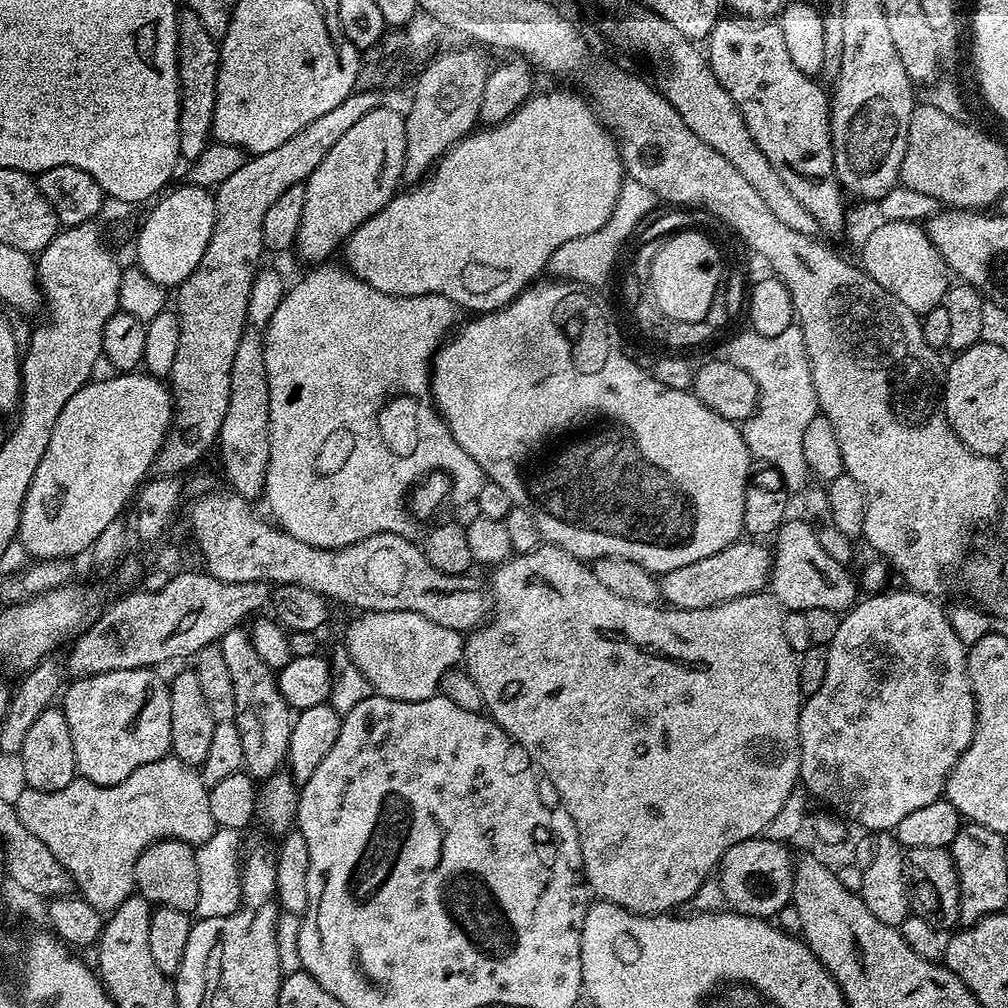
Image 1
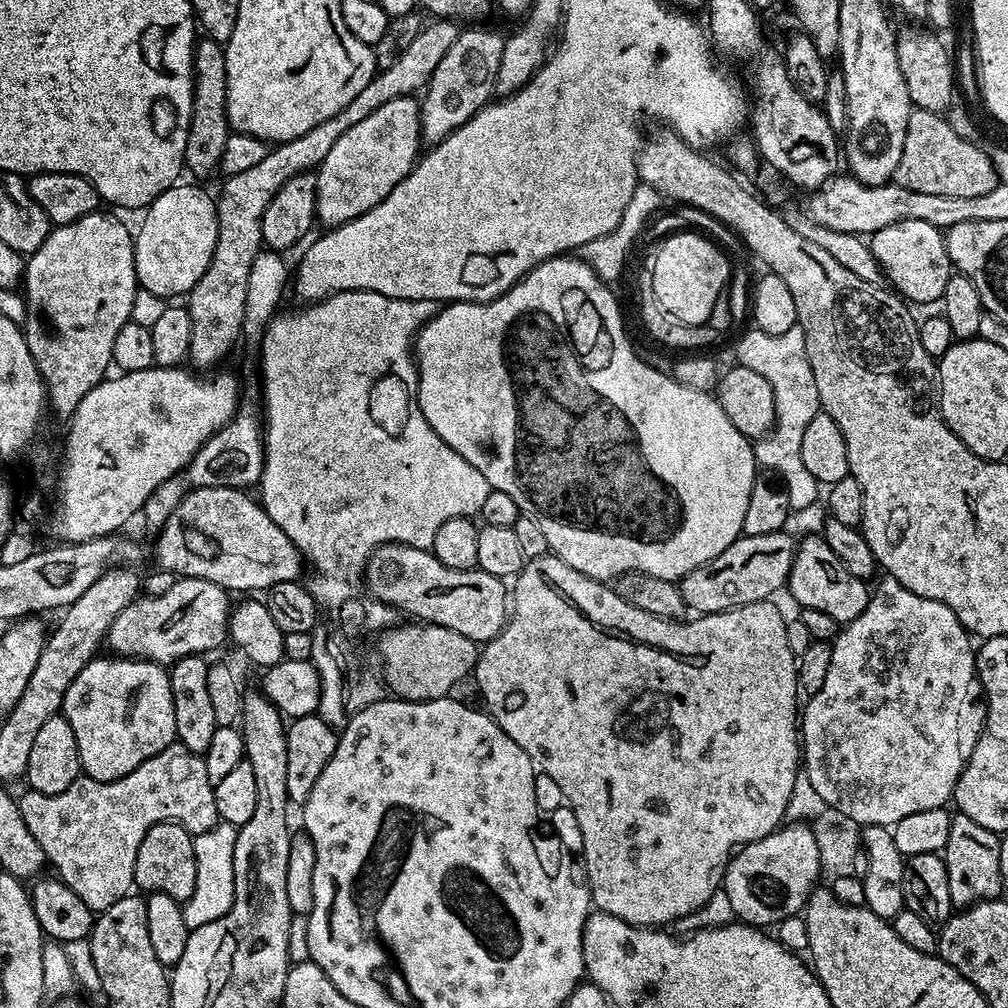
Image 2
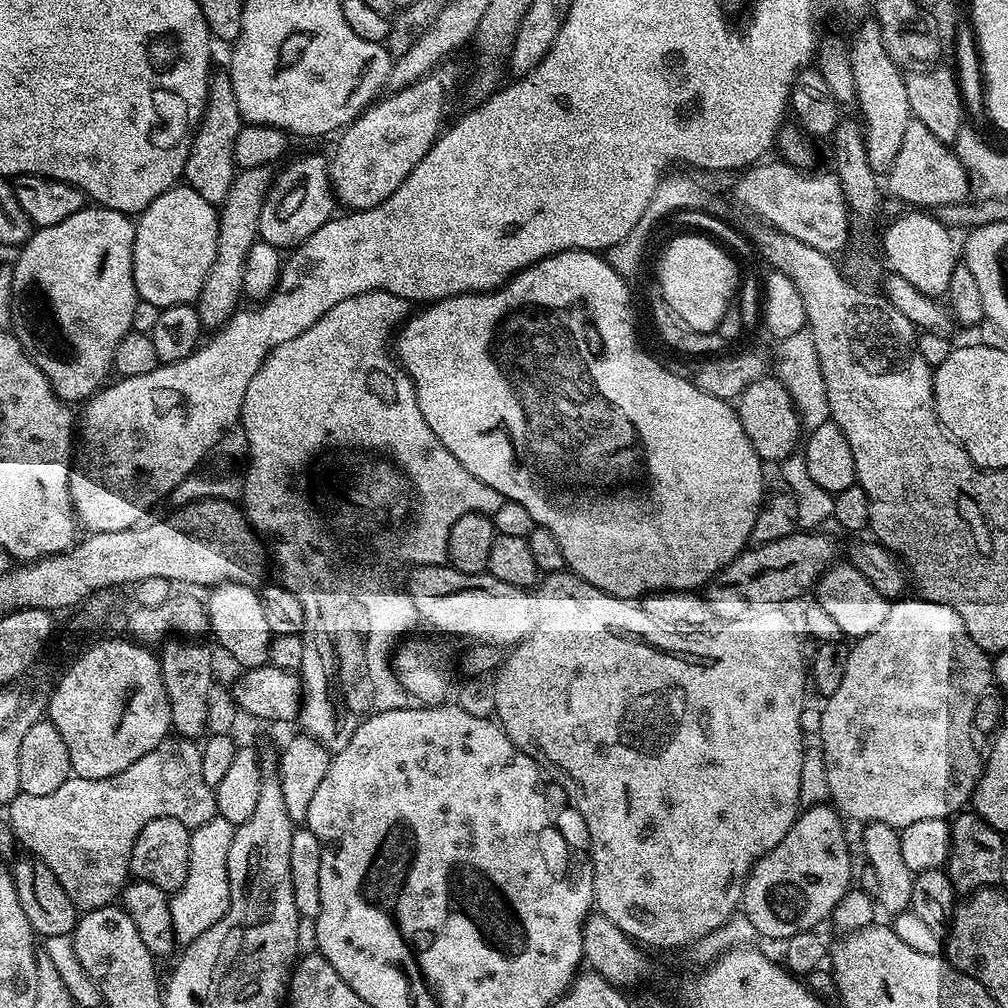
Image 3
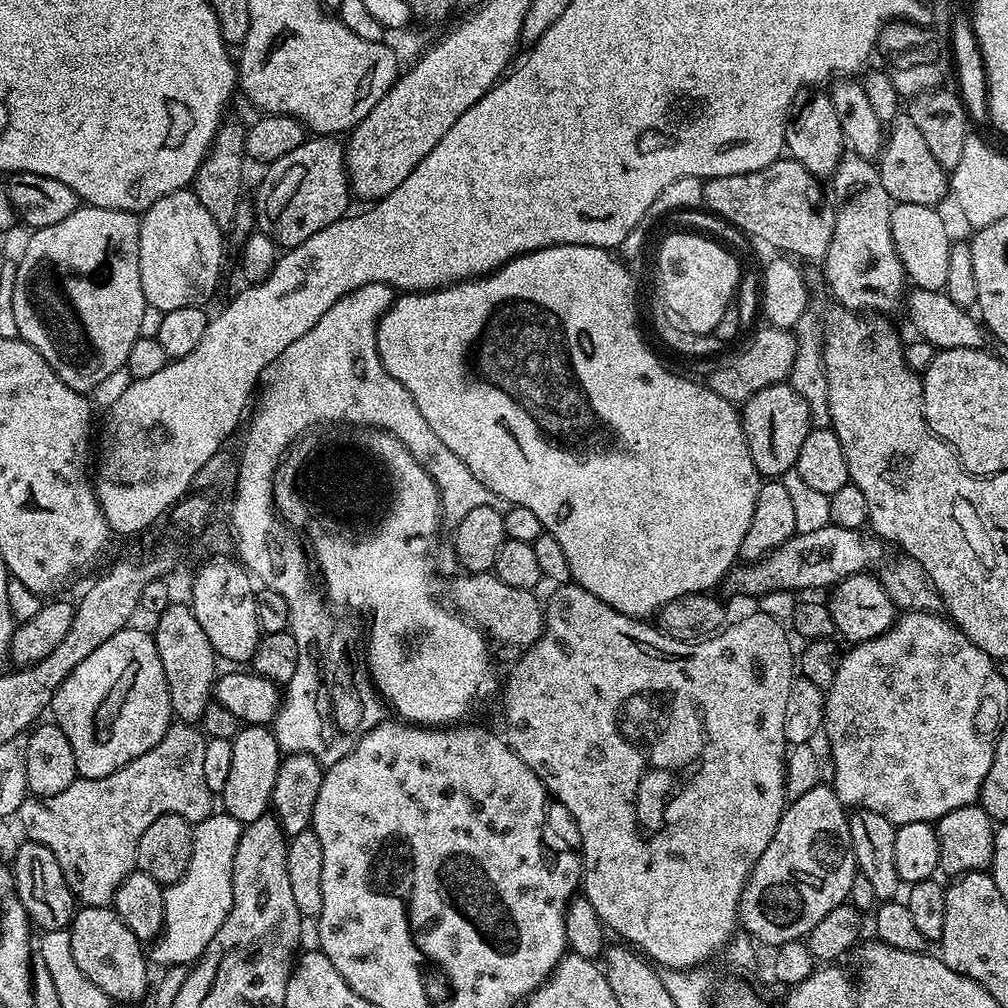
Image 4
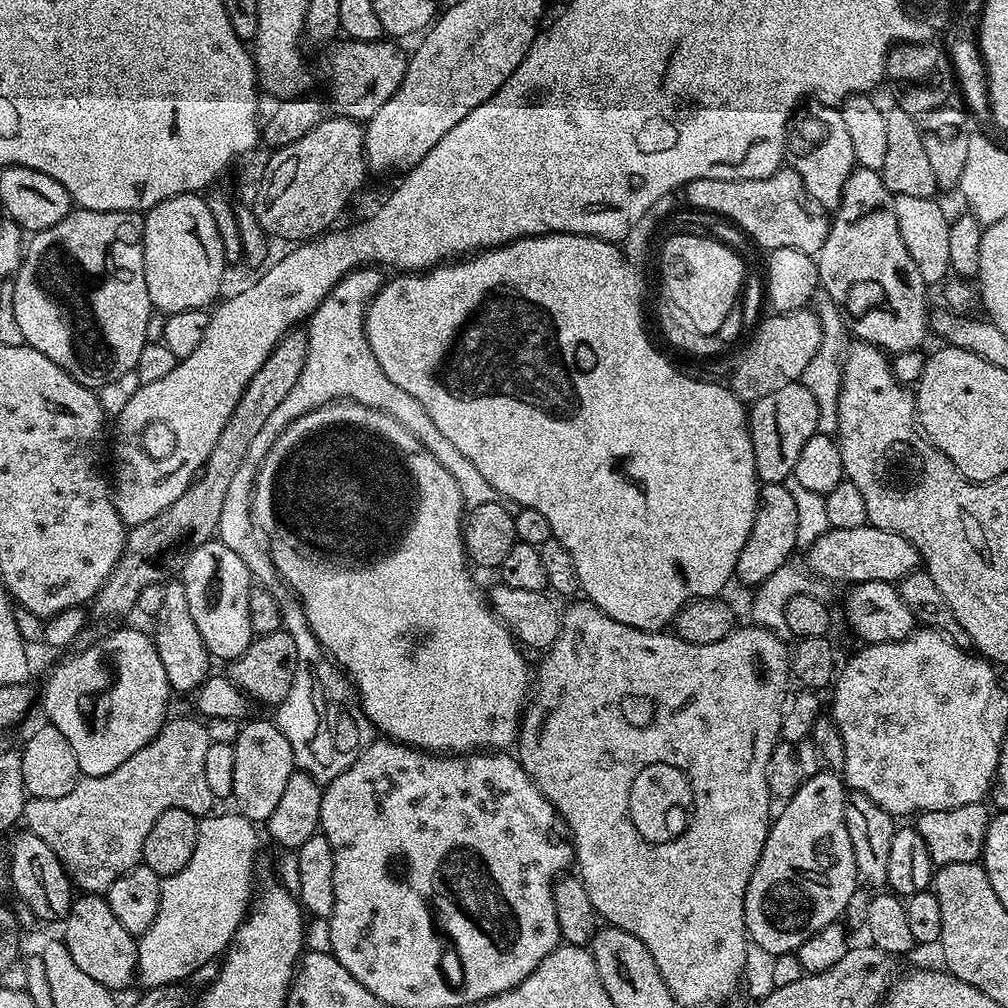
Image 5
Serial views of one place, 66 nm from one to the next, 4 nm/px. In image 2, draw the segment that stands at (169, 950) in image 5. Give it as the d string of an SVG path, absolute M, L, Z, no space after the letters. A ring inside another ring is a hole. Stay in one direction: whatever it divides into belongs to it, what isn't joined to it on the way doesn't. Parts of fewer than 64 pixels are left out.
M218 822L210 830L197 832L192 837L196 877L194 894L183 901L184 921L189 930L201 928L218 918L222 918L232 908L234 902L234 842L237 825Z

